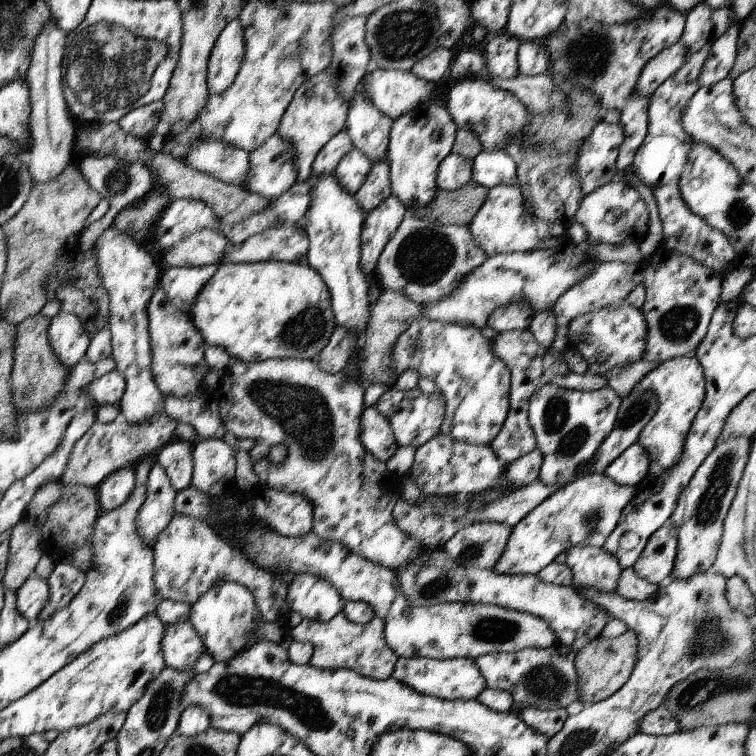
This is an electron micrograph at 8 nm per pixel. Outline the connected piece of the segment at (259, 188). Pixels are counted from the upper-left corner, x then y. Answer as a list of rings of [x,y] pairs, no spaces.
[[[274,133],[257,151],[249,152],[249,179],[243,187],[272,200],[284,195],[297,182],[296,154],[292,141]]]

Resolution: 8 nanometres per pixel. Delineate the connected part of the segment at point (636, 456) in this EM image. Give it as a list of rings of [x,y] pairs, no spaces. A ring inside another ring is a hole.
[[[638,442],[631,444],[614,462],[604,470],[616,484],[630,485],[635,488],[643,484],[649,475],[650,456]]]

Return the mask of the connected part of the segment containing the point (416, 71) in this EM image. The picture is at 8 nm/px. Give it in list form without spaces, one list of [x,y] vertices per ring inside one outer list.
[[[436,47],[426,58],[419,60],[410,72],[418,78],[438,83],[445,80],[456,53],[447,48]]]

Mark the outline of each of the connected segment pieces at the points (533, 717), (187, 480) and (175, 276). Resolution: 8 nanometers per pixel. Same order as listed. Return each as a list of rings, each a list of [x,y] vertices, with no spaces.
[[[528,706],[524,710],[519,710],[521,719],[528,725],[530,730],[552,738],[563,727],[564,722],[569,717],[564,708],[556,710],[544,710],[537,706]]]
[[[174,438],[155,454],[155,462],[166,470],[174,489],[184,491],[193,482],[195,461],[192,460],[191,442]]]
[[[216,264],[202,267],[167,267],[166,272],[162,273],[161,283],[165,290],[166,296],[178,310],[188,311],[188,304],[193,302],[194,296],[198,290],[210,282],[210,278],[216,274]]]

